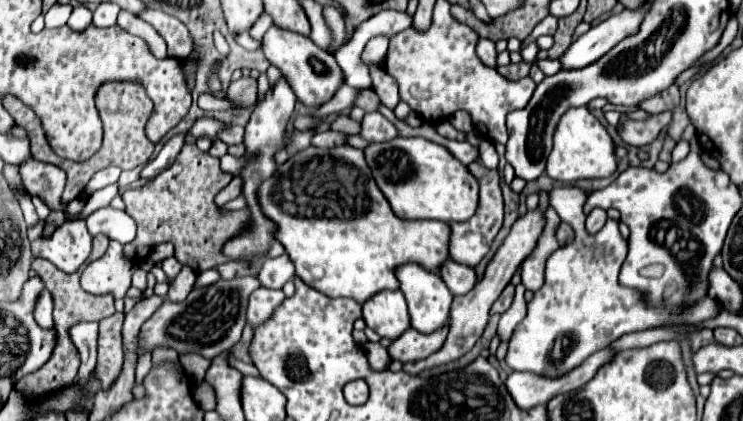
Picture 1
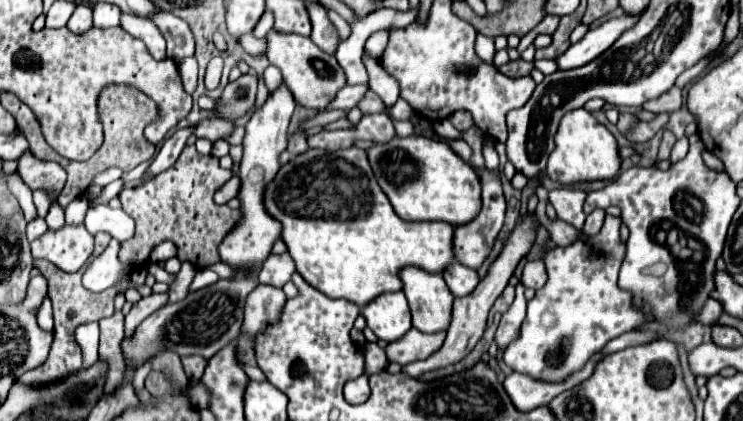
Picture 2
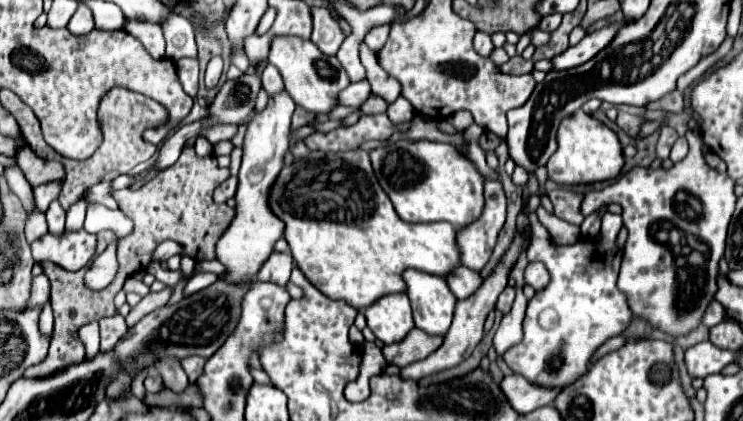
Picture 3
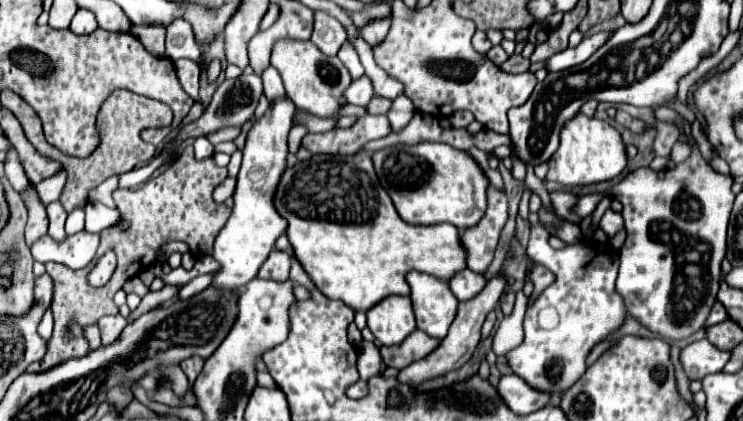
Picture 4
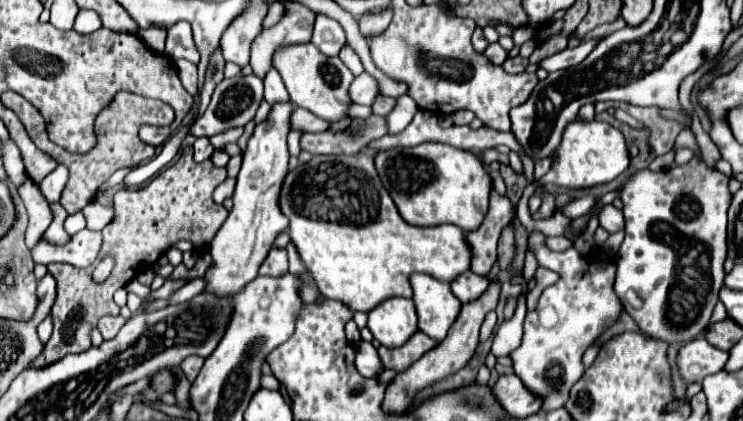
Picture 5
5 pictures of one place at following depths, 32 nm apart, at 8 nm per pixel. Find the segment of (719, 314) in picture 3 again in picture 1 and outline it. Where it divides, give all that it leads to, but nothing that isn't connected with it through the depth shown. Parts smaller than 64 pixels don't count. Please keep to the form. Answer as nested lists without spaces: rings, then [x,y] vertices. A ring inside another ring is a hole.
[[[572,186],[554,188],[550,192],[550,204],[558,212],[560,220],[568,222],[574,228],[576,238],[568,246],[562,246],[556,252],[552,252],[546,260],[546,282],[538,292],[534,292],[534,298],[528,302],[528,316],[518,324],[512,340],[508,342],[506,364],[512,370],[532,372],[532,374],[538,374],[538,376],[564,376],[564,372],[570,372],[572,368],[578,368],[592,352],[596,352],[600,348],[606,348],[610,342],[614,342],[622,334],[654,328],[654,326],[660,326],[660,324],[674,324],[674,322],[676,324],[680,324],[680,322],[700,324],[700,322],[706,322],[706,320],[712,320],[712,318],[718,316],[720,308],[716,308],[716,300],[712,300],[712,298],[708,298],[708,300],[704,298],[694,308],[682,310],[682,316],[680,316],[680,310],[648,308],[640,300],[638,292],[618,284],[618,272],[620,272],[620,266],[622,266],[622,262],[626,258],[626,252],[628,252],[628,244],[618,232],[618,222],[608,218],[604,228],[598,234],[594,234],[594,236],[588,234],[584,230],[584,212],[582,212],[584,192],[580,188],[572,188]]]

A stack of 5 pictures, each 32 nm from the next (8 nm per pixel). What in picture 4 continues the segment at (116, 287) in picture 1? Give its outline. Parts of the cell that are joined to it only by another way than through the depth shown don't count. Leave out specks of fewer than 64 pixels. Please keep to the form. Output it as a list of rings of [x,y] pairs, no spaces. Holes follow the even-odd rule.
[[[106,252],[106,254],[96,262],[96,266],[92,268],[92,272],[88,274],[90,284],[92,284],[92,286],[104,286],[104,284],[110,280],[114,268],[116,268],[116,256],[114,256],[114,252]]]

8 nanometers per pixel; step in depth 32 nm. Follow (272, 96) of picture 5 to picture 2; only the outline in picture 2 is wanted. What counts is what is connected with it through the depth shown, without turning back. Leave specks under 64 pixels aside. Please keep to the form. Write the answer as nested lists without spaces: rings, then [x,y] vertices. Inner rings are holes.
[[[269,65],[265,69],[262,77],[270,93],[278,89],[283,82],[280,70],[273,65]]]

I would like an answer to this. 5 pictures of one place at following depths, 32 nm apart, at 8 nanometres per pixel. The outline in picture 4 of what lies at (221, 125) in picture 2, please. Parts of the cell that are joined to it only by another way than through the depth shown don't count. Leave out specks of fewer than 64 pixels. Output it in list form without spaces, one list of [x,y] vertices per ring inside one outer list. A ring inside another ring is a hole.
[[[224,128],[224,130],[218,130],[214,134],[208,136],[208,140],[218,146],[220,142],[228,142],[228,140],[236,140],[236,136],[240,134],[240,128]]]

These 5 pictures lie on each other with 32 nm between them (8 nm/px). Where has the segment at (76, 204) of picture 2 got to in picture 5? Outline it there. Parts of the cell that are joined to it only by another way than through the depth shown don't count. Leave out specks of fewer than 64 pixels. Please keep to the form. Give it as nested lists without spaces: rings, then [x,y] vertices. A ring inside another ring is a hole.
[[[82,212],[70,214],[70,216],[64,220],[64,230],[66,230],[70,236],[74,236],[76,232],[80,232],[82,228],[86,228],[86,220],[84,220]]]

